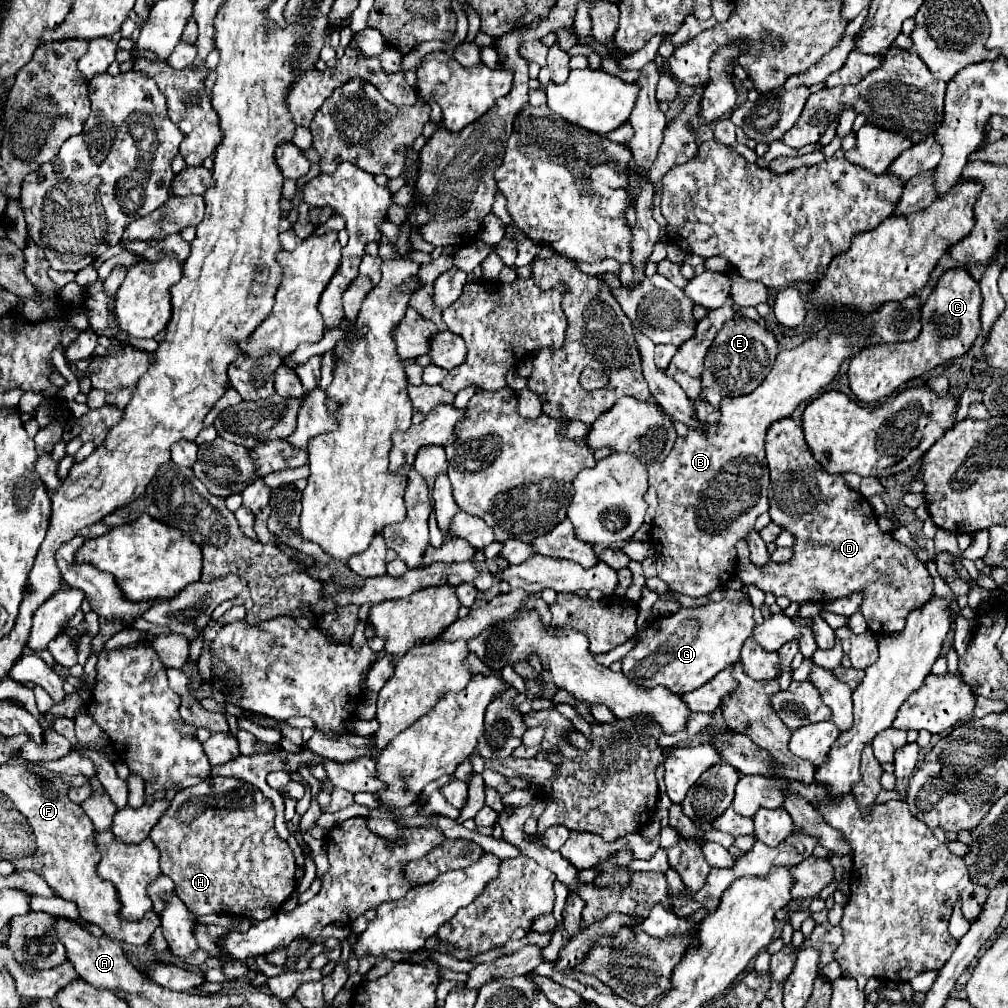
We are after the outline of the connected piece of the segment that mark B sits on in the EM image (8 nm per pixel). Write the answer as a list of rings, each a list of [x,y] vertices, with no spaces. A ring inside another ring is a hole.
[[[827,325],[803,345],[781,351],[775,361],[777,365],[773,365],[771,373],[753,393],[741,397],[725,397],[721,401],[721,423],[707,425],[699,421],[703,429],[691,427],[687,437],[677,437],[675,447],[663,463],[649,467],[649,485],[657,489],[659,497],[651,529],[651,545],[655,551],[657,577],[665,581],[671,591],[679,591],[689,597],[703,597],[719,589],[731,577],[737,565],[735,543],[747,537],[747,533],[755,529],[757,517],[769,509],[769,467],[765,463],[763,447],[769,425],[777,419],[789,417],[801,401],[811,399],[817,391],[829,385],[835,379],[843,359],[853,357],[861,347],[863,341],[859,341],[857,337],[849,333],[837,333],[835,325]]]

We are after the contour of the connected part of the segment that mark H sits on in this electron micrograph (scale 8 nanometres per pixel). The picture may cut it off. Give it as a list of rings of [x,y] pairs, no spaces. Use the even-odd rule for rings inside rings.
[[[209,777],[173,797],[159,823],[151,829],[149,839],[161,851],[159,863],[163,875],[175,881],[179,899],[193,913],[227,913],[247,919],[267,919],[281,911],[283,901],[287,901],[295,889],[295,857],[291,847],[275,833],[273,819],[273,803],[253,785],[229,777]]]

